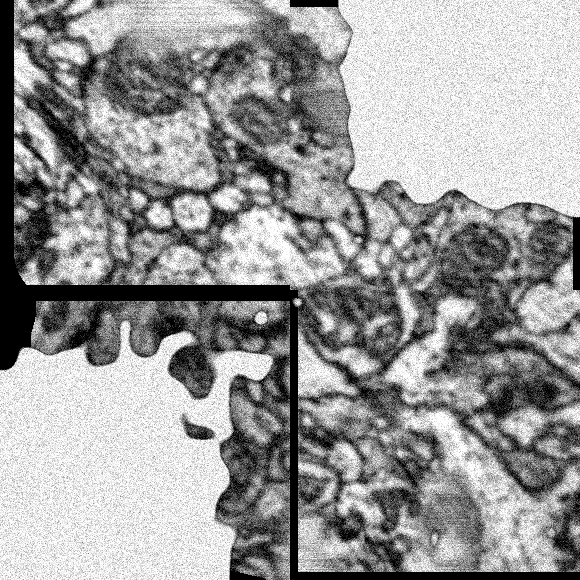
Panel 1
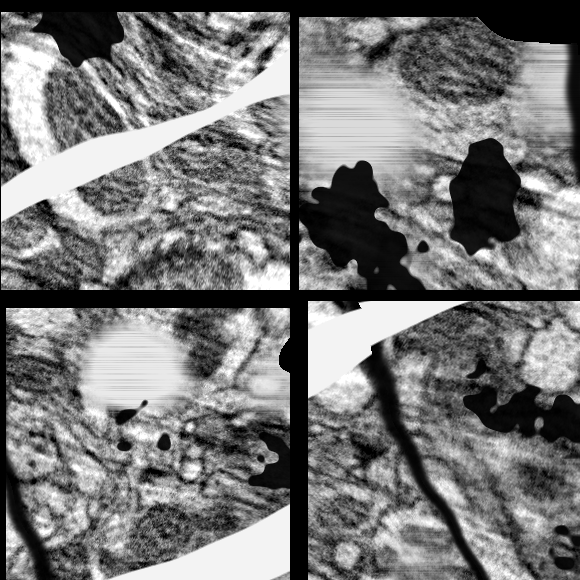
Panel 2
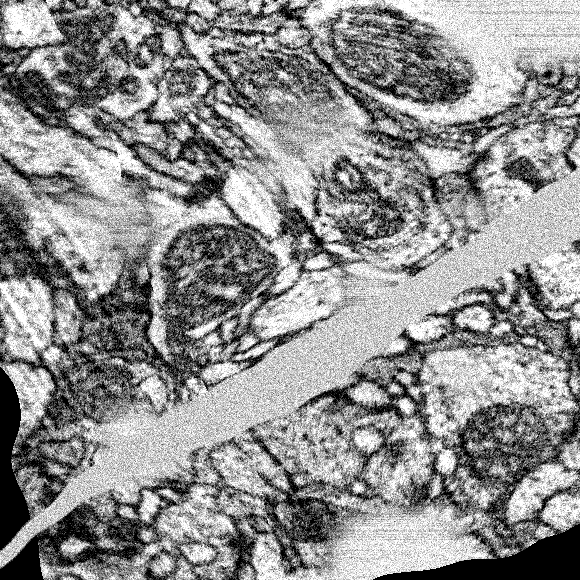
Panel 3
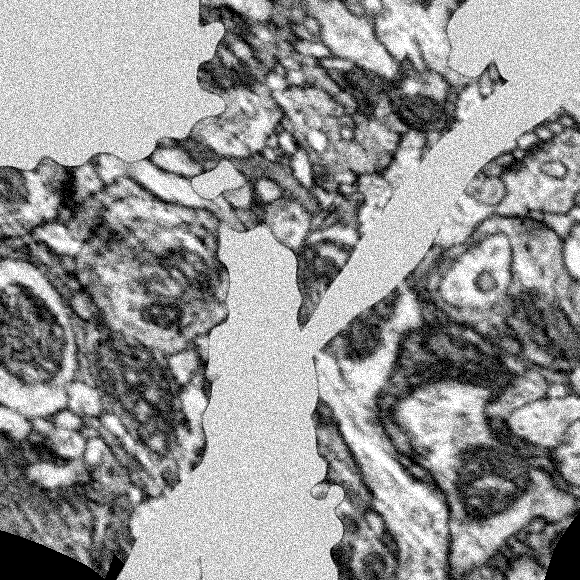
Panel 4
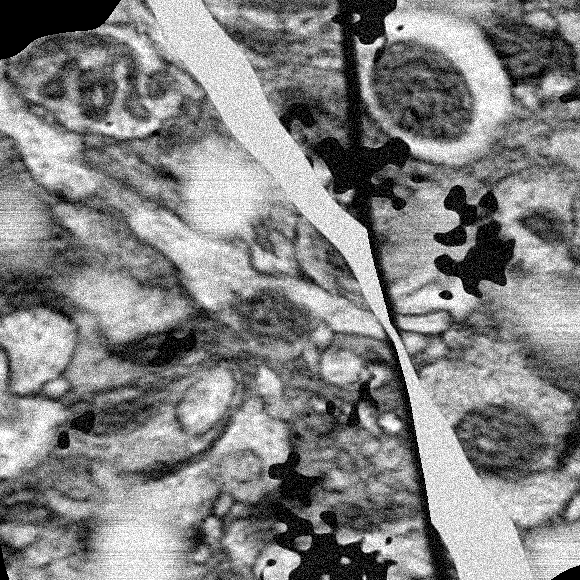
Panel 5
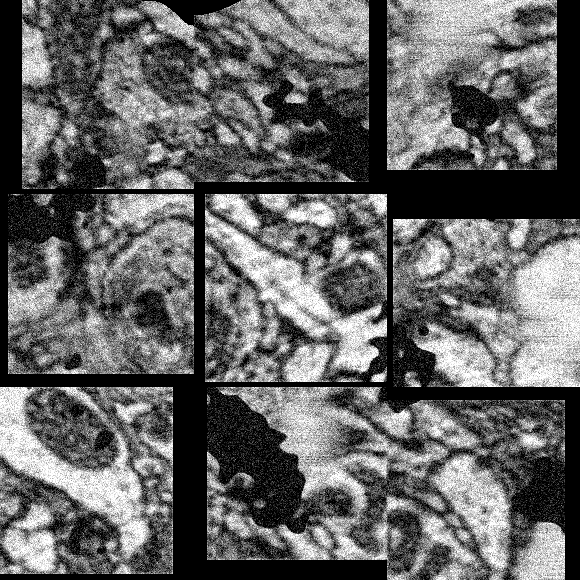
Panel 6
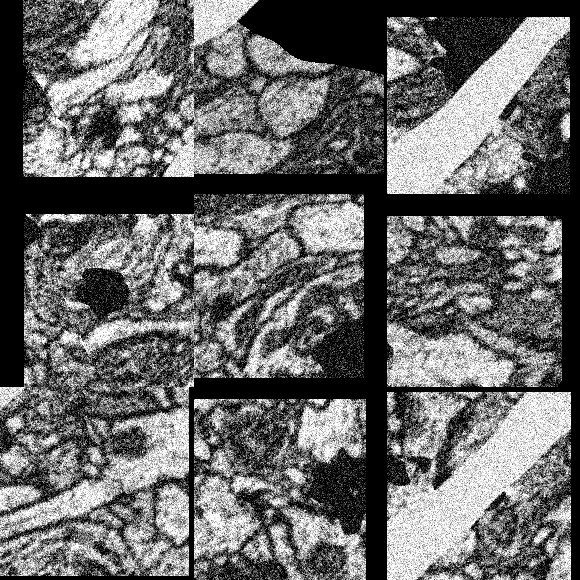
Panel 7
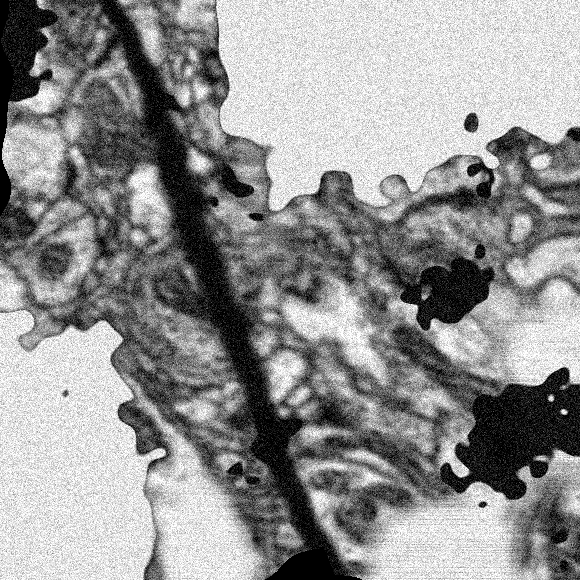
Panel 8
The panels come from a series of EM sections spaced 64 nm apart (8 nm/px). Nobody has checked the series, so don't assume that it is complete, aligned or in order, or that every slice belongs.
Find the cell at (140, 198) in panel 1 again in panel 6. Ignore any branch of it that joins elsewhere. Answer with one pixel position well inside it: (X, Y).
(175, 158)

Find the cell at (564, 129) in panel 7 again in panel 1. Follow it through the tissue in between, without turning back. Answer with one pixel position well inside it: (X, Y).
(187, 211)

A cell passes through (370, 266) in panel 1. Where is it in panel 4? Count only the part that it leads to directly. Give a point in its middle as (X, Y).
(372, 210)

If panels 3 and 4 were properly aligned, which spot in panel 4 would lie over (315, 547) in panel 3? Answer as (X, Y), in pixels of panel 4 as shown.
(427, 87)

